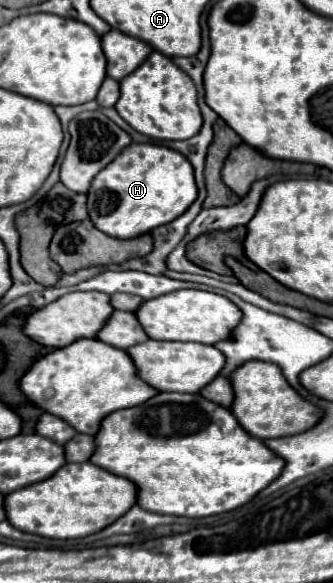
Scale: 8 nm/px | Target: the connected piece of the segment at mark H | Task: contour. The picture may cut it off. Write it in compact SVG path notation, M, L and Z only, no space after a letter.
M132 143L108 169L102 169L88 191L88 213L92 223L116 239L132 239L180 217L196 199L194 169L174 149L154 143Z

